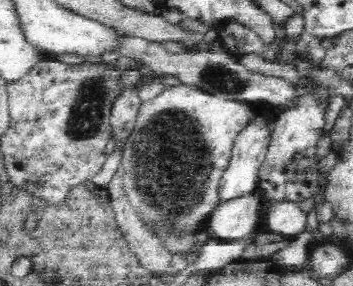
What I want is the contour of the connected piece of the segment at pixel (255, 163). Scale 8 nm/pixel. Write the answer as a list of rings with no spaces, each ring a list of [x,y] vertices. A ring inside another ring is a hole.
[[[258,116],[252,119],[248,123],[248,127],[236,137],[231,149],[228,167],[224,170],[218,182],[218,206],[222,205],[222,203],[228,203],[228,201],[234,201],[236,197],[250,195],[250,193],[257,189],[257,175],[269,146],[269,133],[271,129],[272,120],[269,121],[262,116]]]

